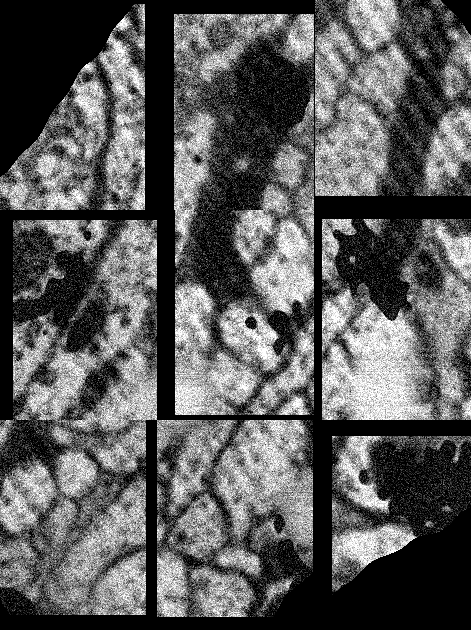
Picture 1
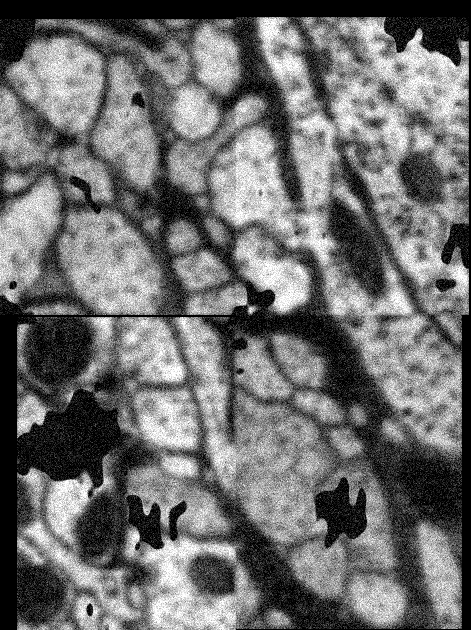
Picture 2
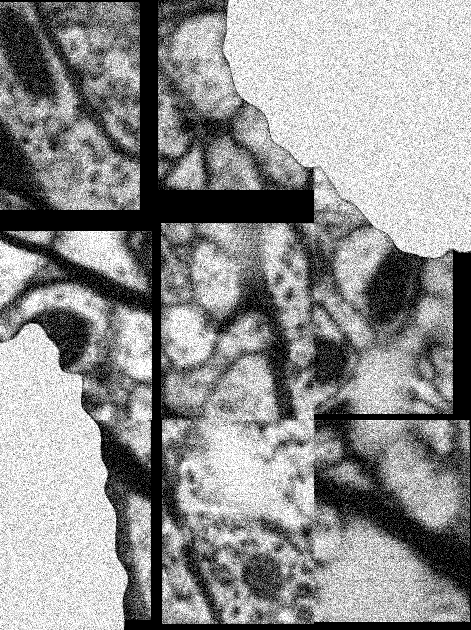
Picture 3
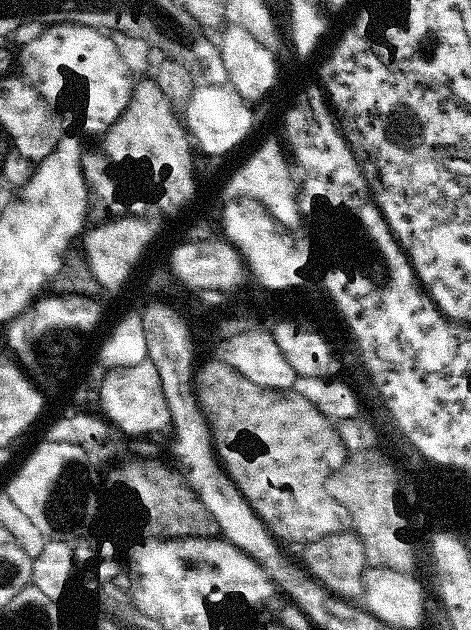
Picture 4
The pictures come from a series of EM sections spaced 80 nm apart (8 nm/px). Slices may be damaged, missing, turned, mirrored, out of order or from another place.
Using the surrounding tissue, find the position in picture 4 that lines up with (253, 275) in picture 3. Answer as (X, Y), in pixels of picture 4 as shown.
(282, 58)

